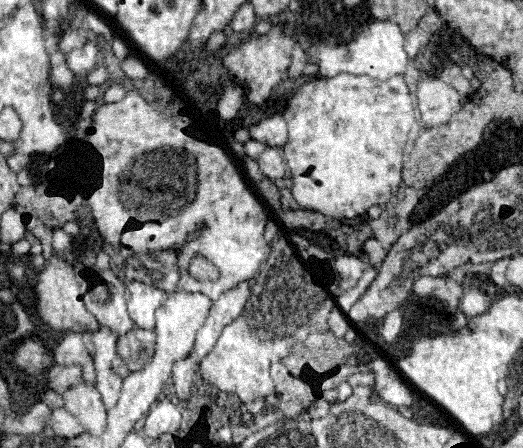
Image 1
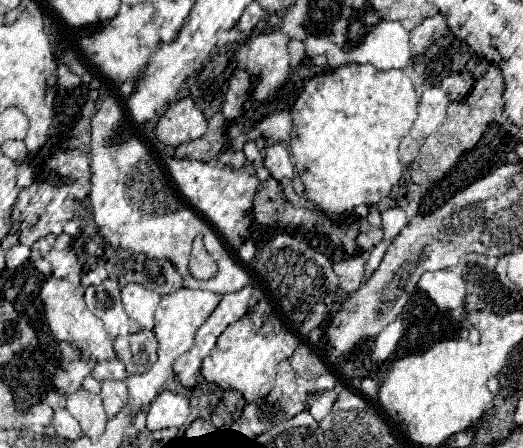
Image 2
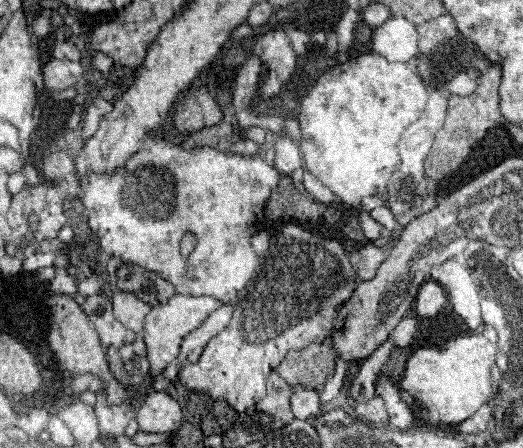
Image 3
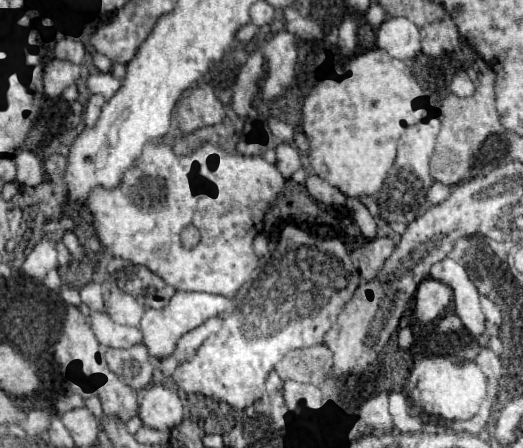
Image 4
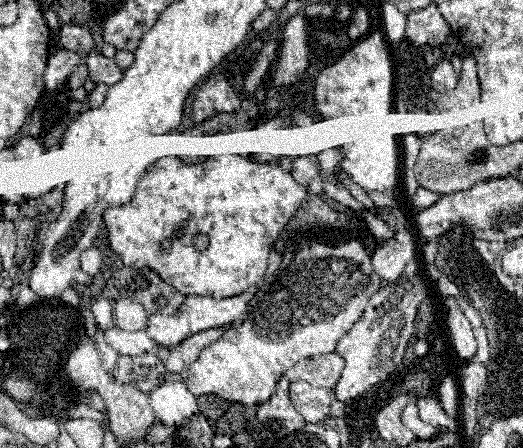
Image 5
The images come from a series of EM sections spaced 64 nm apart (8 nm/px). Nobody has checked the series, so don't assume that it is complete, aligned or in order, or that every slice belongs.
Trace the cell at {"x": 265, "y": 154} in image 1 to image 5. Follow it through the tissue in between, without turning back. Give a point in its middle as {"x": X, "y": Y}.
{"x": 305, "y": 171}

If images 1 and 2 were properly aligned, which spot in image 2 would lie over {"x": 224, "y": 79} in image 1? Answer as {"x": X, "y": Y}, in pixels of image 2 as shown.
{"x": 228, "y": 74}

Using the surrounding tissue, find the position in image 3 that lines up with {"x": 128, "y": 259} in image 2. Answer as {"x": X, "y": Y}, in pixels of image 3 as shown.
{"x": 120, "y": 266}

